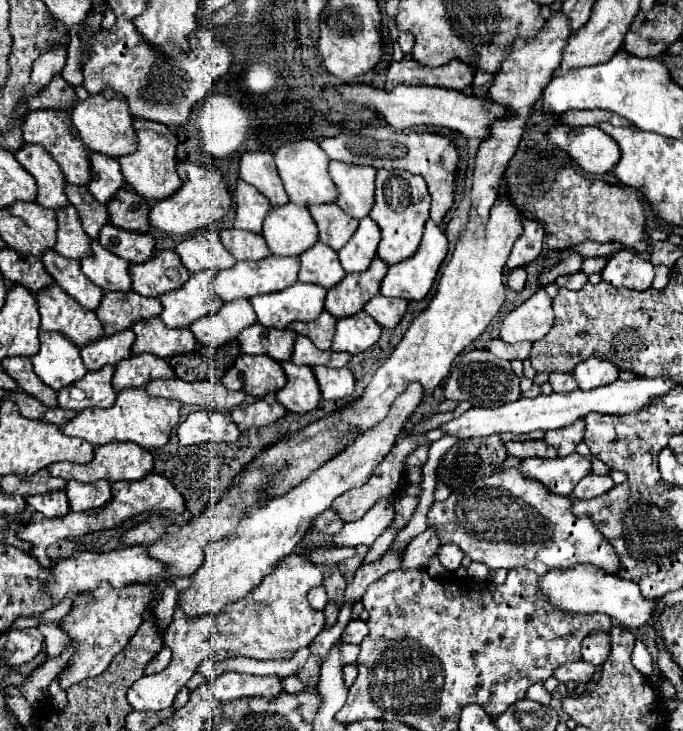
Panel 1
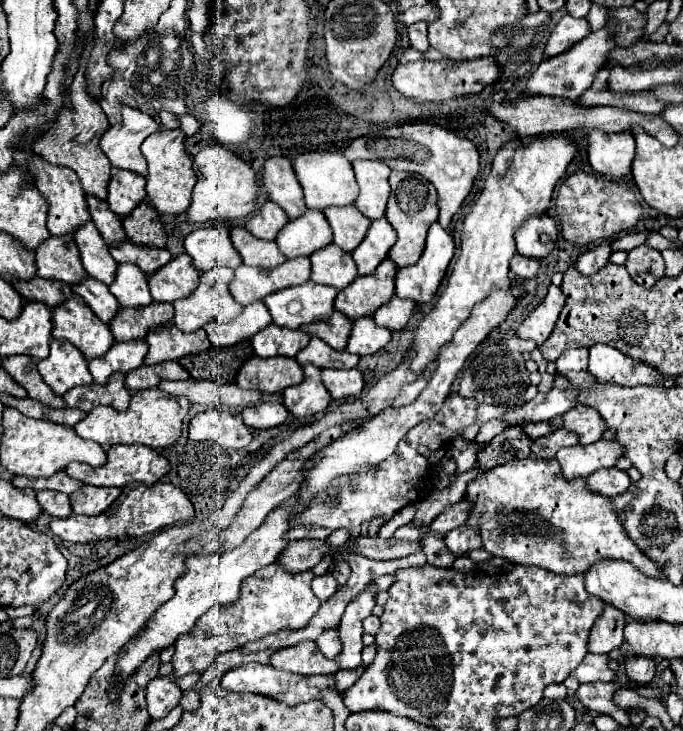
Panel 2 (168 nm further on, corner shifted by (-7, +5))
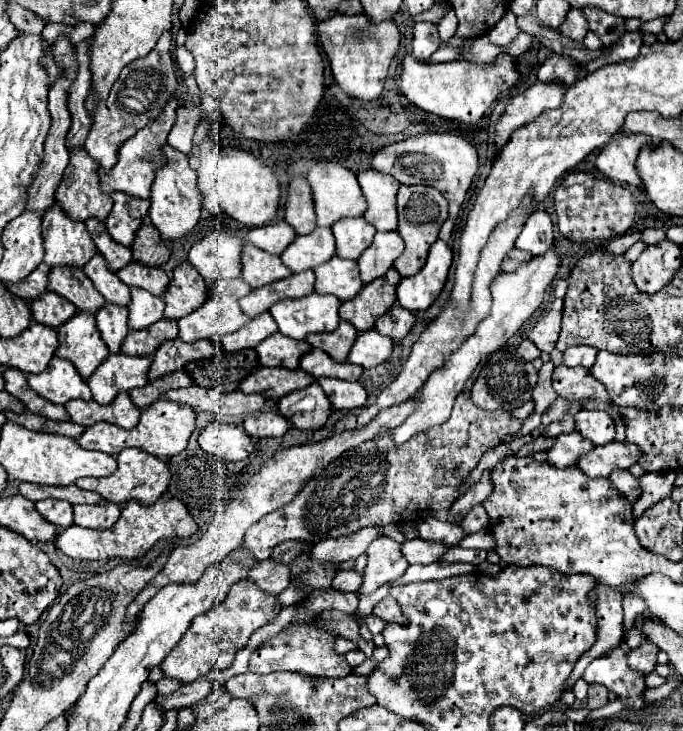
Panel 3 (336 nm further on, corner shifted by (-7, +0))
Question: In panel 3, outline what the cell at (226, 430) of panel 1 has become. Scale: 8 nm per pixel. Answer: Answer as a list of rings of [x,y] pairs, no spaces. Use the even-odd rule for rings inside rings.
[[[226,423],[206,425],[198,443],[204,451],[224,461],[242,461],[254,451],[254,441],[244,433],[244,429]]]

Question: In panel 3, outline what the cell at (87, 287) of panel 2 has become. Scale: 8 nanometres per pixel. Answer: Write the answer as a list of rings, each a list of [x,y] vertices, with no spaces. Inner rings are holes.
[[[108,305],[96,313],[96,327],[102,335],[102,341],[106,343],[110,353],[118,353],[122,341],[126,339],[128,327],[128,309],[120,309],[120,305]]]

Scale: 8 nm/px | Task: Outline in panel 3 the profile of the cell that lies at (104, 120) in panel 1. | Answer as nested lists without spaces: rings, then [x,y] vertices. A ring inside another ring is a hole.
[[[171,99],[156,119],[150,121],[146,127],[138,129],[136,135],[130,137],[120,147],[118,163],[112,167],[110,175],[102,177],[100,189],[102,189],[104,195],[112,195],[114,191],[120,191],[120,193],[126,193],[126,195],[136,197],[136,199],[148,199],[150,197],[150,187],[152,187],[154,175],[164,165],[164,159],[166,159],[162,155],[162,145],[167,144],[168,133],[170,133],[172,125],[175,124],[177,107],[177,101]],[[152,129],[156,129],[156,133]]]

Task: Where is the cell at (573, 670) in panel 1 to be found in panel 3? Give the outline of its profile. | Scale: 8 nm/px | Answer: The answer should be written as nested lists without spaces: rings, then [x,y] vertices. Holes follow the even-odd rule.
[[[616,647],[608,657],[598,657],[588,665],[582,677],[586,683],[600,683],[608,691],[616,693],[616,697],[626,705],[626,709],[638,711],[650,707],[648,701],[644,701],[644,673],[634,671],[628,665],[626,653]]]

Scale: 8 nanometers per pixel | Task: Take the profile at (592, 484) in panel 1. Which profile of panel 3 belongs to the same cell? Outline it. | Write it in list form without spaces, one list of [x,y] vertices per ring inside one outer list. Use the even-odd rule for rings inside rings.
[[[616,469],[616,473],[612,473],[610,479],[612,479],[612,485],[616,485],[616,489],[620,489],[620,493],[622,493],[628,501],[634,503],[634,501],[640,497],[640,493],[642,493],[640,481],[638,481],[638,477],[634,477],[630,471],[626,471],[626,469]]]

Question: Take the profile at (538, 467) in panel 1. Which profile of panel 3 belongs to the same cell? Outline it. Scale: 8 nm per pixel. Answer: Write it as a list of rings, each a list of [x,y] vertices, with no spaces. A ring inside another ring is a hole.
[[[610,441],[608,445],[596,447],[588,455],[578,461],[578,469],[582,469],[588,477],[608,477],[614,467],[616,469],[630,469],[642,455],[638,445],[628,441]]]

